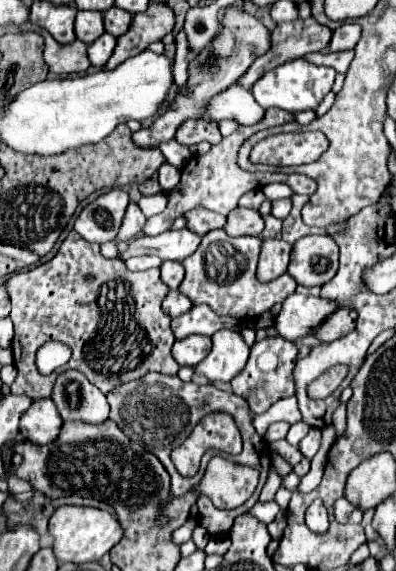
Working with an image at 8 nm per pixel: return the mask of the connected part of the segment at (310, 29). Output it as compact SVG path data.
M314 18L294 20L290 24L278 24L272 30L270 50L250 66L246 76L242 76L240 84L246 90L250 90L252 84L264 72L268 72L268 70L272 70L272 68L276 68L276 66L280 66L292 58L304 56L304 54L324 52L328 48L330 38L332 38L330 28L318 24Z

